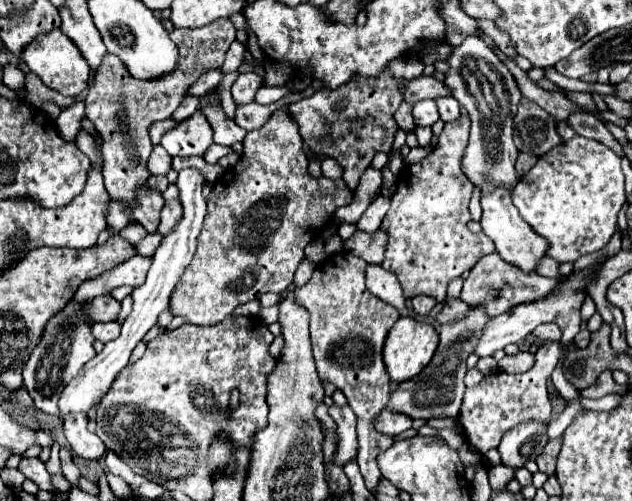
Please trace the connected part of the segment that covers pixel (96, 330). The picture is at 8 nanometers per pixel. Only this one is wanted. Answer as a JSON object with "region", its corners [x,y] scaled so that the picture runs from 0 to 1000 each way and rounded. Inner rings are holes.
{"region":[[[150,645],[147,649],[147,669],[160,685],[169,685],[169,681],[185,677],[188,661],[191,661],[191,649],[188,645]]]}

